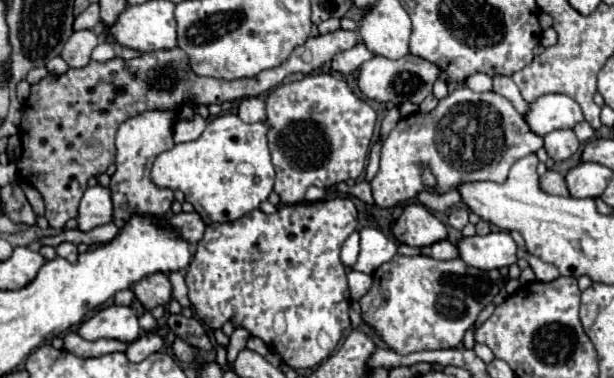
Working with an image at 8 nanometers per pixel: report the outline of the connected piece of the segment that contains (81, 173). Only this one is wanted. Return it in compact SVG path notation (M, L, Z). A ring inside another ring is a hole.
M335 30L325 36L311 36L297 46L285 64L259 72L245 80L213 80L197 76L185 50L171 48L145 52L137 58L113 58L109 62L91 60L85 68L69 68L61 76L45 76L31 86L19 128L23 154L17 162L21 180L35 186L45 200L45 218L51 228L61 230L69 218L77 216L77 206L91 176L101 176L115 162L117 128L147 110L177 112L189 100L195 106L235 102L249 96L261 96L277 88L289 74L311 74L335 54L353 48L359 42L357 32Z

